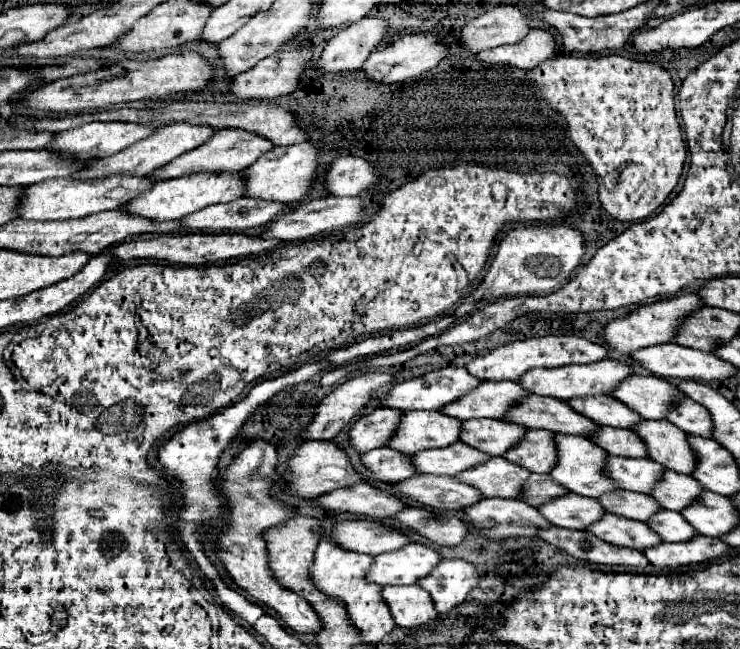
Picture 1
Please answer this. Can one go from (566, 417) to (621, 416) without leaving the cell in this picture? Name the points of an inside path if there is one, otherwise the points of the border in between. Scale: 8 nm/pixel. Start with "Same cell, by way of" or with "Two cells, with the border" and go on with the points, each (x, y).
Two cells, with the border (566, 401), (573, 408), (573, 411), (577, 411), (579, 415), (584, 415), (587, 419), (594, 421), (595, 423), (597, 423), (597, 425), (600, 426)

